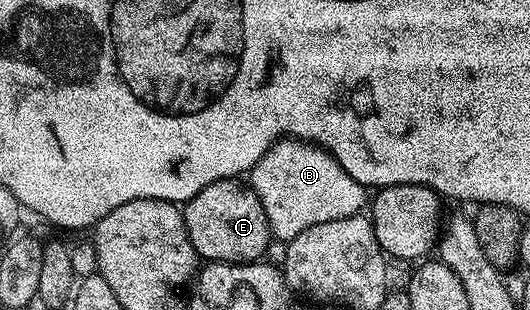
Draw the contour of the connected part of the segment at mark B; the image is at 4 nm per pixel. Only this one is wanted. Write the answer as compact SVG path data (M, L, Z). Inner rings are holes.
M299 139L277 140L248 172L247 179L263 205L263 213L267 213L269 233L274 240L294 239L303 229L311 229L311 225L360 215L367 207L366 187L355 181L325 148Z

